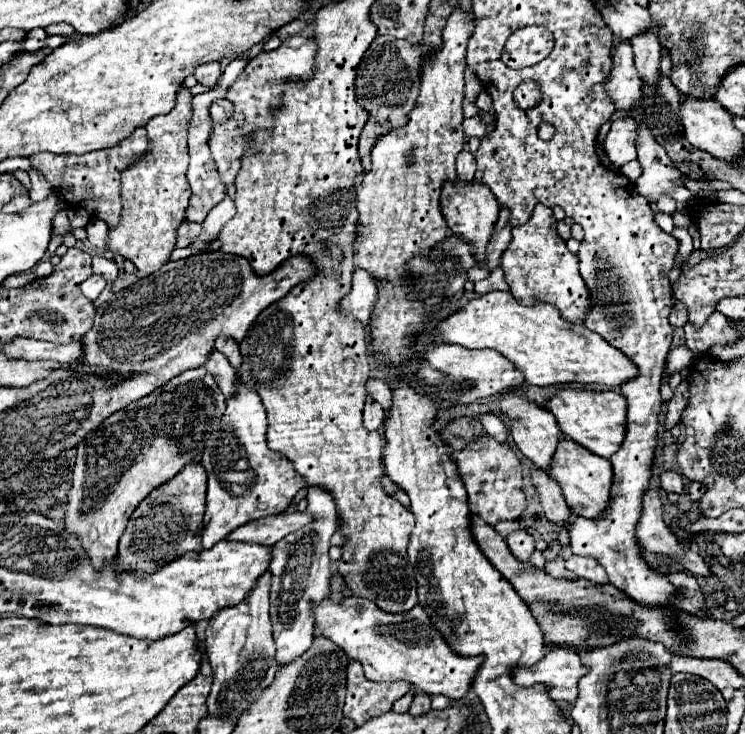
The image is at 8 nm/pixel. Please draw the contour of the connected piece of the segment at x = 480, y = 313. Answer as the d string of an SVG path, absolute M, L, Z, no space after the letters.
M495 290L471 298L461 310L441 318L435 332L449 344L459 344L463 348L493 348L501 352L523 372L525 382L535 386L583 382L619 388L637 374L635 364L599 334L587 330L583 324L563 320L551 304L537 300L531 306L523 306L511 292Z

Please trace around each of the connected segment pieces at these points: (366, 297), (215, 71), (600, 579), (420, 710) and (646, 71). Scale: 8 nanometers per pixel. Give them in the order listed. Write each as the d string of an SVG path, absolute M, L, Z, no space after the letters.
M355 268L353 272L353 286L341 298L339 312L345 316L357 318L363 326L369 326L375 302L379 298L379 282L369 272Z
M203 62L199 66L195 66L195 78L199 84L205 84L207 88L215 88L217 78L221 74L221 66L219 62Z
M571 556L567 560L567 568L571 572L575 572L579 578L585 578L589 582L597 582L597 584L605 584L607 582L607 576L605 576L605 570L603 566L599 566L599 562L591 556Z
M415 694L413 698L413 704L409 708L409 714L411 716L419 716L419 714L427 714L431 710L431 696L429 694Z
M639 34L639 38L631 38L631 48L635 56L635 68L639 72L639 78L647 84L657 84L661 70L659 70L659 60L661 60L661 44L659 38L653 34Z

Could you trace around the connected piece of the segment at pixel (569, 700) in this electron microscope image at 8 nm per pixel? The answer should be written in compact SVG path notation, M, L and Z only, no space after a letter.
M553 648L531 668L519 668L513 672L513 680L519 686L533 686L543 682L549 694L559 704L573 704L577 700L577 682L589 670L581 664L577 652L567 648Z

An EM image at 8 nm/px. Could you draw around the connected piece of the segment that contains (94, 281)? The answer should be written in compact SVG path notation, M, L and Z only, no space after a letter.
M91 276L85 282L81 282L81 292L83 296L87 296L89 300L97 300L97 296L101 294L101 290L105 288L105 278L103 276Z

